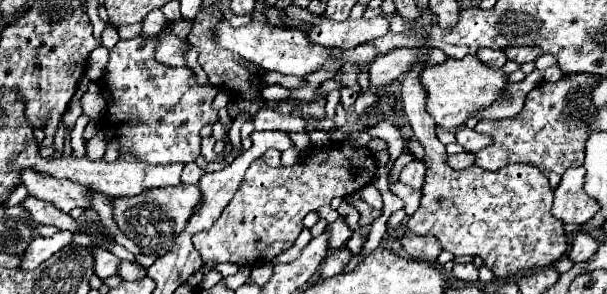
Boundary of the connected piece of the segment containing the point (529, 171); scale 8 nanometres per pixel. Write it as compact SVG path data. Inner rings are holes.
M417 60L403 80L403 108L415 138L425 148L427 166L423 198L407 222L409 230L415 234L433 234L443 250L455 256L481 256L497 278L557 262L567 250L567 236L563 222L551 214L553 190L549 180L535 166L503 166L497 172L479 166L451 170L445 164L445 146L435 136L435 122L425 110L427 88L421 84L423 68L425 62Z

